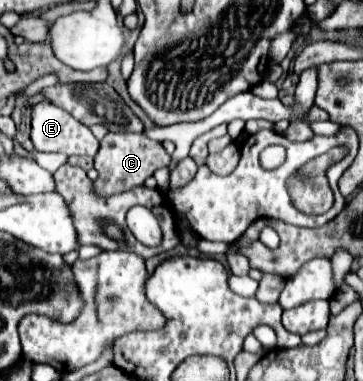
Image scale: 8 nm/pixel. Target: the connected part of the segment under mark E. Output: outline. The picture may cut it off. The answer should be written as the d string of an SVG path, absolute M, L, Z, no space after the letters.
M49 102L31 108L31 142L39 152L63 152L67 156L95 156L99 140L69 112Z

